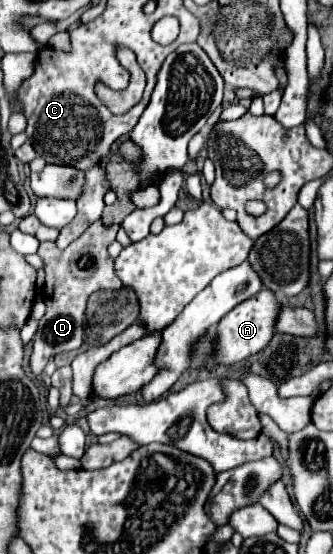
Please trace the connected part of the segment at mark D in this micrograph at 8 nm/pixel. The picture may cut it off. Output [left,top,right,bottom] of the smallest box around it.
[30,220,122,376]

